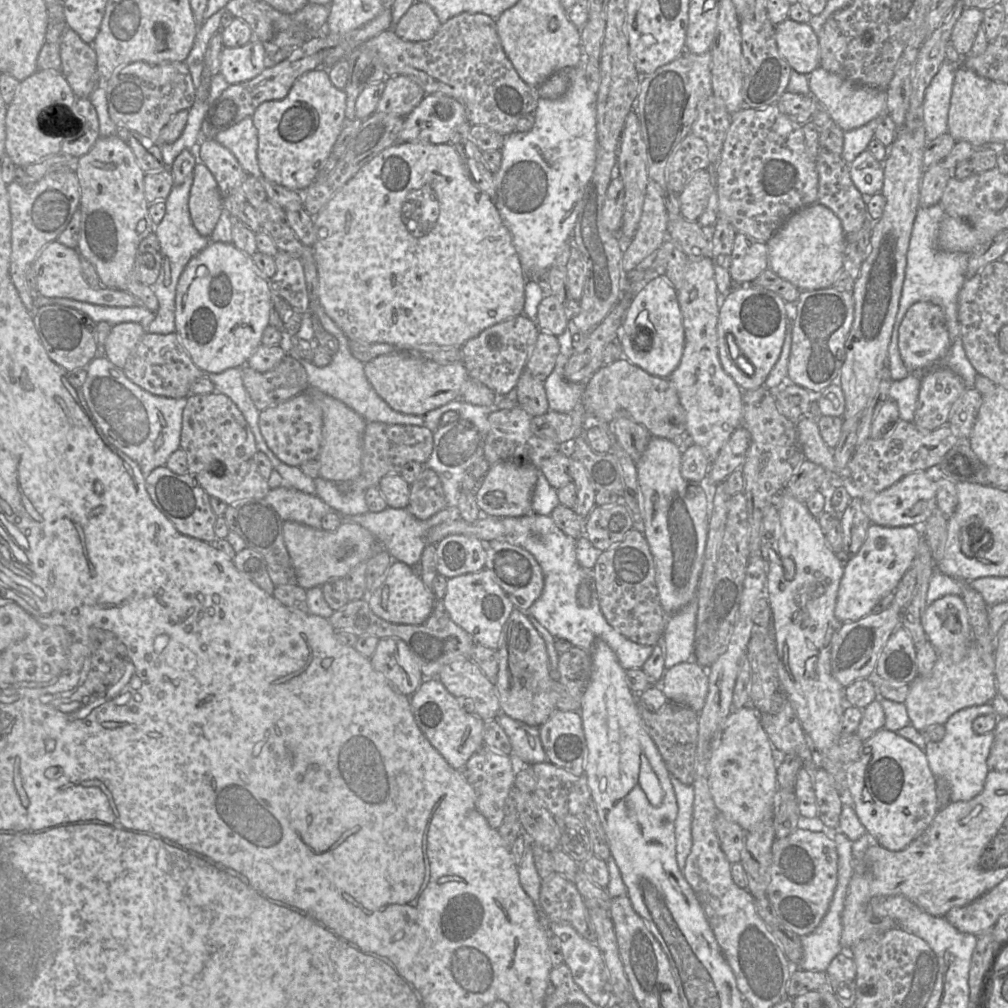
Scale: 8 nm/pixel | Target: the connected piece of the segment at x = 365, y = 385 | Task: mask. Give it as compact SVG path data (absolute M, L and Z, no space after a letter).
M317 302L315 313L323 328L338 340L338 350L332 356L331 362L324 367L318 367L314 365L313 362L305 359L298 360L307 372L310 385L309 389L320 391L343 402L363 417L366 422L424 426L424 416L398 412L392 409L389 404L378 395L365 375L364 363L351 354L349 339L342 329L326 314L321 302Z

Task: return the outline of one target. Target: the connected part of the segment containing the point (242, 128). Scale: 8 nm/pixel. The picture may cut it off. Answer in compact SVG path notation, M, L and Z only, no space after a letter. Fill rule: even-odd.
M246 117L239 123L220 131L214 139L233 153L248 175L256 178L264 177L258 165L258 132L252 117Z

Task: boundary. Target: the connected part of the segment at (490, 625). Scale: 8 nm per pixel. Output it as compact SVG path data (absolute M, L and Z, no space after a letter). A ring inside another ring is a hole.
M485 569L448 578L442 602L453 622L471 635L475 643L494 650L499 646L503 626L515 609L507 594Z

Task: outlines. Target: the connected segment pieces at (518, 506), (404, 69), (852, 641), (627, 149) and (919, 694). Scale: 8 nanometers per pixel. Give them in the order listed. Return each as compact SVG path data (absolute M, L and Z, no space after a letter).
M501 461L491 466L483 485L476 493L478 507L484 515L505 518L522 517L532 513L532 495L540 471L523 461Z
M463 12L461 14L458 14L452 18L450 18L445 23L442 23L436 34L429 40L425 41L418 41L418 42L410 42L405 41L398 37L392 29L385 30L379 33L378 35L372 37L371 39L365 41L362 45L364 48L369 48L370 51L374 52L374 54L379 58L380 62L382 63L382 66L385 70L386 76L395 76L395 75L404 75L410 77L412 80L414 80L424 91L426 94L444 94L450 97L455 98L459 102L461 102L466 110L466 120L471 125L484 125L488 128L494 130L495 132L501 134L501 135L508 135L514 131L516 131L516 126L518 121L522 118L522 116L526 114L533 114L537 103L540 99L540 96L538 94L537 87L533 87L529 84L527 84L525 81L523 81L516 70L514 69L512 63L506 56L500 39L497 34L496 29L496 19L493 19L489 17L488 15L482 14L482 13L467 13Z
M892 602L879 614L870 613L857 621L842 624L832 639L830 669L843 687L876 673L878 657L891 634L901 625L901 615L899 607Z
M631 110L625 120L617 148L618 176L622 178L625 187L624 214L620 237L626 243L636 234L642 215L647 187L650 182L647 173L646 146L641 136L639 120L634 110Z
M972 640L966 656L955 663L949 656L939 656L927 676L917 676L909 684L909 692L904 702L911 725L922 732L934 724L944 725L957 711L990 703L998 693L996 688L995 652L985 650L976 640Z

